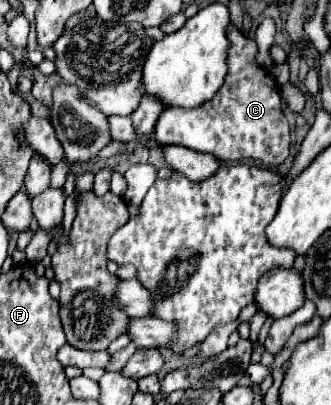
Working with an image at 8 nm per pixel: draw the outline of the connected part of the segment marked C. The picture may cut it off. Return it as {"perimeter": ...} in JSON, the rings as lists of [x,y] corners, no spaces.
{"perimeter":[[[234,24],[228,26],[226,38],[230,42],[228,74],[218,94],[194,110],[166,108],[156,122],[154,138],[162,146],[180,144],[196,152],[208,152],[222,162],[252,158],[262,160],[268,166],[278,166],[290,154],[290,130],[282,114],[276,82],[254,62],[258,52],[254,40],[244,38]]]}

